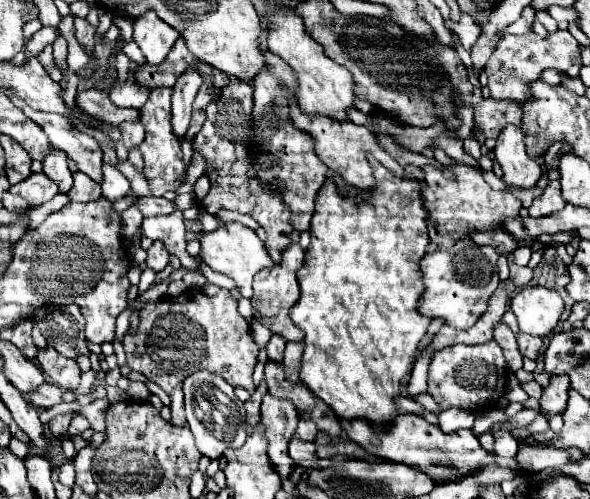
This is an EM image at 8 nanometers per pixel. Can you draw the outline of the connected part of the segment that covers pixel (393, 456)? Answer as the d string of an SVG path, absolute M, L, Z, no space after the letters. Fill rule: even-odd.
M400 414L398 418L394 418L394 426L390 426L382 434L374 434L366 420L352 420L352 422L342 420L340 424L346 430L348 438L360 444L368 454L384 460L392 460L392 462L420 466L420 470L426 474L432 474L436 482L448 482L452 478L466 476L480 466L492 464L490 454L480 446L472 430L458 430L454 434L444 434L436 424L430 424L424 418L414 414ZM426 466L432 466L432 468L426 468ZM436 468L454 468L454 470L436 470Z

